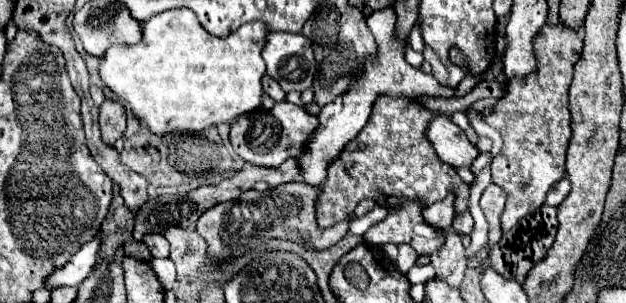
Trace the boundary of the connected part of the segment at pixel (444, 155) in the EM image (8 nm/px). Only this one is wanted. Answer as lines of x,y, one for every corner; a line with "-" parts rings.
436,114
428,126
428,140
432,142
440,160
454,168
470,168
478,158
480,150
470,144
470,140
460,132
460,128
446,118
444,114

